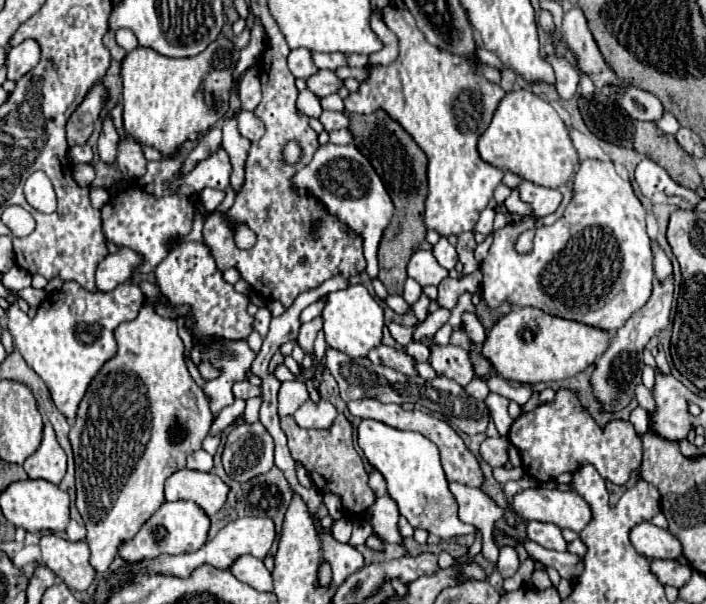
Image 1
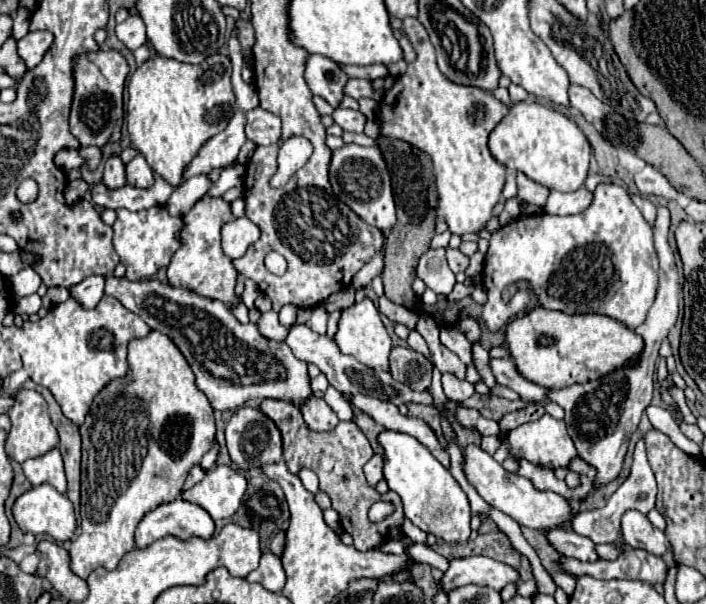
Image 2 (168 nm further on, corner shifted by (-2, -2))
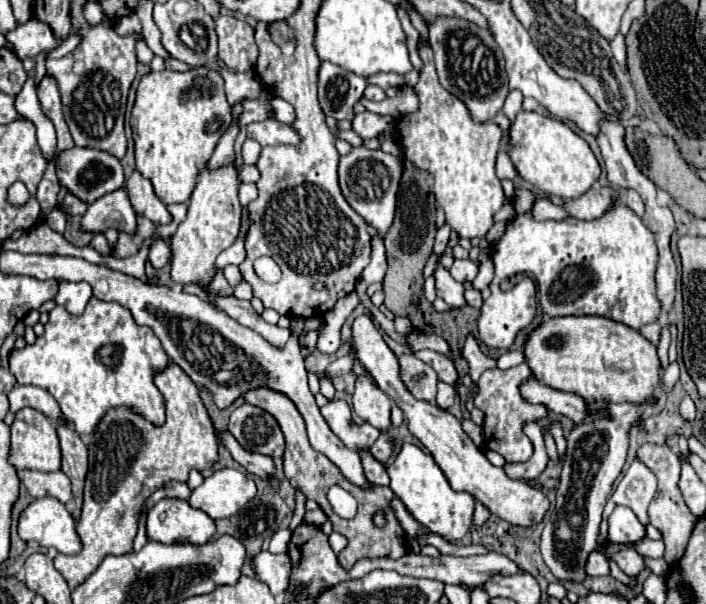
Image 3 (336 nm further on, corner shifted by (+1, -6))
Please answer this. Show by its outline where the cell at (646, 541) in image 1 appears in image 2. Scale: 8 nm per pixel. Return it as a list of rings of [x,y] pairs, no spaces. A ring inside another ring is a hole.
[[[633,509],[625,511],[621,519],[621,539],[629,547],[645,549],[653,555],[663,555],[665,549],[669,547],[669,541],[663,535],[663,531],[653,527],[643,513],[633,511]]]

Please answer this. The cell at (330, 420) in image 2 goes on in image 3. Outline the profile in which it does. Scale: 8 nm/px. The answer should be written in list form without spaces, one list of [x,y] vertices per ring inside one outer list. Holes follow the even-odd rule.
[[[330,401],[328,405],[324,405],[320,409],[322,417],[326,419],[326,423],[330,425],[330,429],[342,439],[342,443],[348,449],[362,449],[362,447],[372,447],[372,443],[380,437],[380,429],[372,427],[370,423],[364,423],[362,427],[358,427],[352,417],[350,417],[350,407],[346,405],[346,401]]]

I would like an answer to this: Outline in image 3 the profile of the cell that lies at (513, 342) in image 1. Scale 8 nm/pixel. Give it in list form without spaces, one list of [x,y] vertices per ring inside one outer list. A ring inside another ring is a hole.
[[[568,315],[568,317],[544,319],[524,341],[524,357],[532,375],[540,383],[558,391],[576,393],[586,401],[608,399],[612,403],[624,403],[624,401],[644,403],[648,397],[652,397],[654,389],[660,383],[660,361],[656,355],[656,347],[628,325],[596,315],[584,315],[584,317]]]

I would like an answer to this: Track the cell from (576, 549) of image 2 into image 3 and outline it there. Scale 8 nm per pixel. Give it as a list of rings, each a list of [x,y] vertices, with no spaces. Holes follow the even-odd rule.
[[[592,551],[586,559],[586,573],[588,575],[608,575],[608,561],[604,559],[604,553],[600,551]]]

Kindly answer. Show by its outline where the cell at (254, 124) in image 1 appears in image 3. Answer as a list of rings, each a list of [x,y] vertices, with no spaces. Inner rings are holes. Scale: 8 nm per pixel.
[[[264,119],[264,121],[250,123],[248,137],[258,141],[260,145],[280,145],[280,143],[296,145],[296,143],[300,143],[300,137],[288,125],[284,125],[276,119]]]

